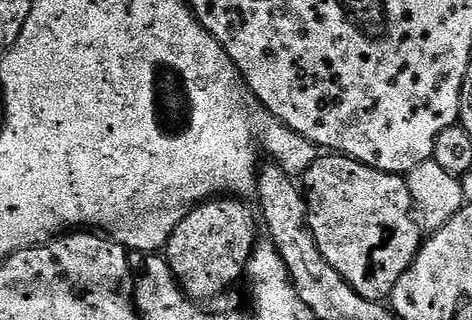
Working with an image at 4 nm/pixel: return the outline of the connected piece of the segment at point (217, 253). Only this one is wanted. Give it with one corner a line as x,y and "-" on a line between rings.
215,197
207,202
194,207
176,225
172,237
166,242
164,254
170,260
170,268
176,277
178,286
190,296
191,299
209,301
218,298
219,295
229,292
230,286
246,274
248,261
254,255
254,248
259,242
260,223
256,218
256,211
249,207
249,202
238,197

